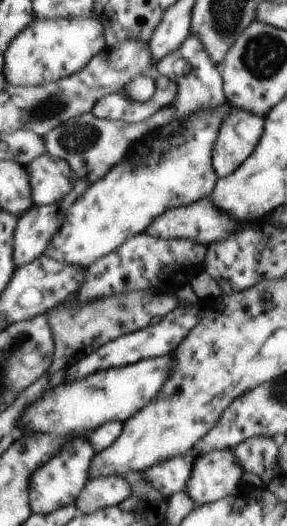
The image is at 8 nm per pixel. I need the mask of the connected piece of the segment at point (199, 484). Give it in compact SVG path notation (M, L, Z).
M235 449L212 450L195 461L193 476L186 491L198 506L234 496L245 477L244 472Z

